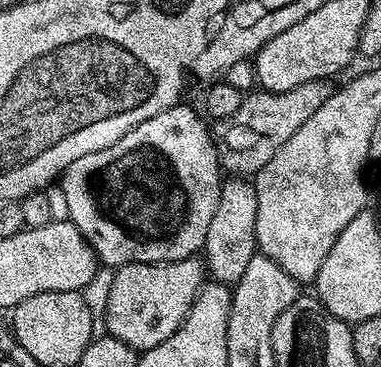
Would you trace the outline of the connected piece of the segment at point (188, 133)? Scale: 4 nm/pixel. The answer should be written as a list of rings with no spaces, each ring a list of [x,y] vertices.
[[[188,103],[164,109],[126,131],[118,143],[97,153],[82,155],[82,159],[74,159],[74,163],[66,167],[58,186],[66,195],[68,220],[82,231],[101,266],[181,261],[203,250],[207,227],[220,199],[222,166],[213,130],[197,113]]]

